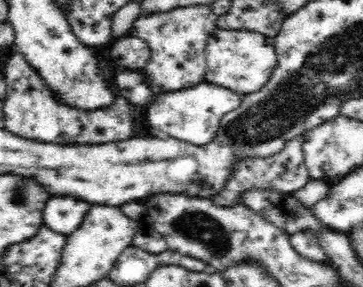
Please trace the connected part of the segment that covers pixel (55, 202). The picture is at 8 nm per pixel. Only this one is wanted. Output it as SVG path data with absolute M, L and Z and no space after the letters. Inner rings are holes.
M53 196L43 210L43 224L53 232L71 234L83 222L89 208L89 202L81 202L71 196Z

